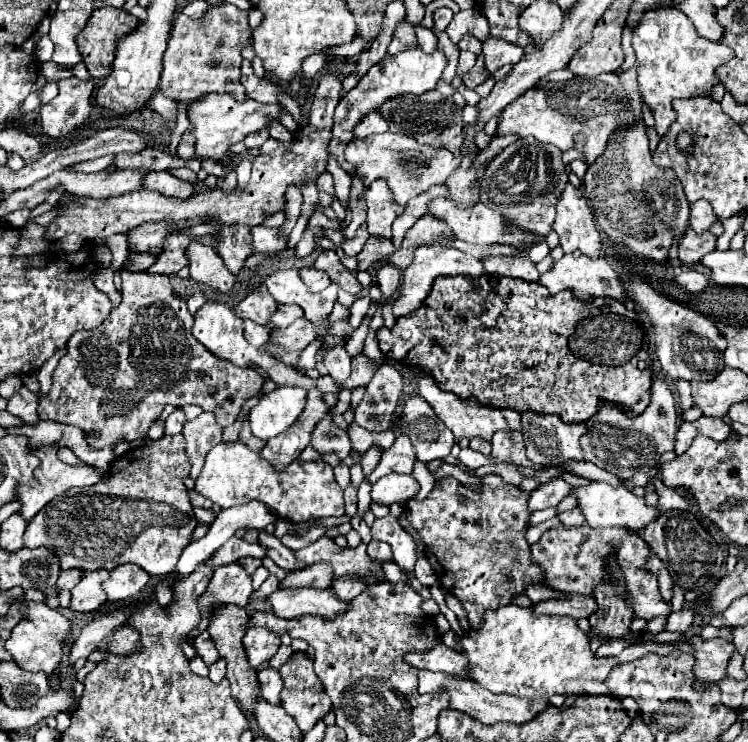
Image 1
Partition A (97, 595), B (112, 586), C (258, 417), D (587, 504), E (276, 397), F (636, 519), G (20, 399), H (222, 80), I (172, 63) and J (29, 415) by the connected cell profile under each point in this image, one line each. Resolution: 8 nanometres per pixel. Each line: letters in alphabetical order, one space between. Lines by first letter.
A
B
C E
D F
G J
H I

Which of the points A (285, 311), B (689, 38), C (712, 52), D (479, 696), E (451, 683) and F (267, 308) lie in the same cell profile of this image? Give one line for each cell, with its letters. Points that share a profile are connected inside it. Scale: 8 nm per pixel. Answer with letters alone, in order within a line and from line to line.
A
B C
D E
F

